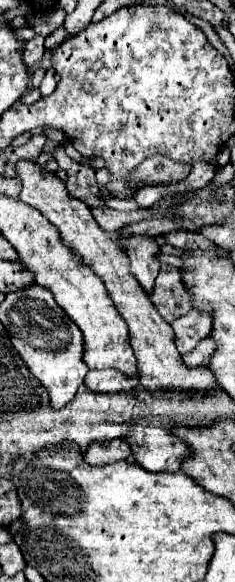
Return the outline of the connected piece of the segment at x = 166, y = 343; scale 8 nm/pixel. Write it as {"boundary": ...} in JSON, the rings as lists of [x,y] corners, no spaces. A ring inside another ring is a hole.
{"boundary":[[[18,160],[16,162],[16,172],[18,178],[22,182],[22,192],[20,192],[20,200],[36,210],[40,210],[40,214],[44,214],[48,218],[48,222],[52,222],[60,234],[60,240],[64,246],[68,246],[70,250],[74,250],[80,256],[80,262],[84,266],[88,266],[94,274],[98,274],[114,302],[114,308],[118,310],[118,314],[126,320],[128,324],[128,334],[130,334],[130,346],[134,350],[134,356],[138,360],[138,374],[140,374],[140,386],[144,390],[182,390],[182,392],[214,392],[212,388],[216,386],[216,380],[212,378],[210,370],[206,366],[196,366],[196,368],[188,368],[182,360],[182,354],[176,350],[174,344],[174,334],[172,334],[172,326],[166,324],[158,310],[152,306],[150,298],[144,294],[144,290],[140,290],[140,284],[136,282],[136,278],[132,278],[130,266],[128,266],[128,256],[124,254],[124,250],[120,248],[120,242],[112,238],[112,234],[104,232],[90,208],[80,202],[74,200],[68,192],[64,182],[56,176],[56,172],[50,172],[48,168],[40,166],[38,162],[30,162],[30,160]]]}

